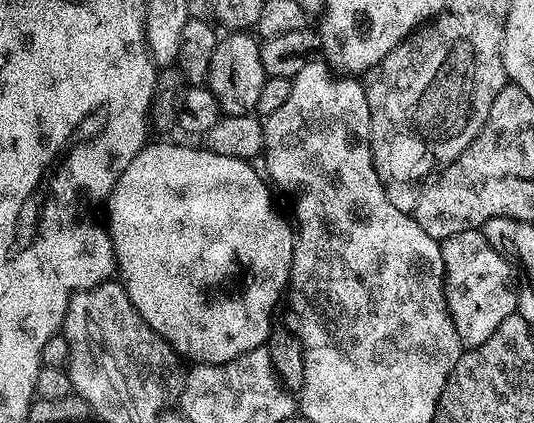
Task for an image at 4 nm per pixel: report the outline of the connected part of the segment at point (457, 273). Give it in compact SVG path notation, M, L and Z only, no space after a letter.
M482 230L453 233L453 237L442 240L443 288L447 298L447 308L453 317L457 337L464 348L476 347L493 334L493 329L505 321L505 317L517 311L517 280L515 272L489 245Z

